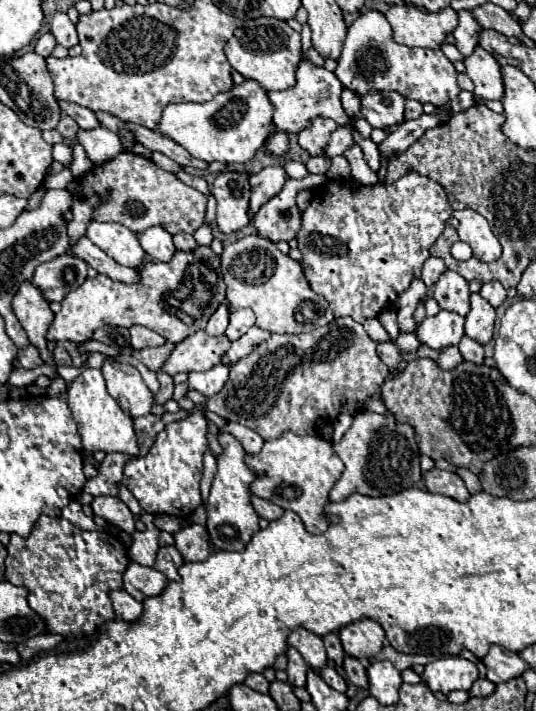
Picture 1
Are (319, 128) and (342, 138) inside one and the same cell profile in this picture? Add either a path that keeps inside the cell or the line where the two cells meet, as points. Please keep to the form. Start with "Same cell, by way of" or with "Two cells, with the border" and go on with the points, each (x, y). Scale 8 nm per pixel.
Two cells, with the border (323, 155), (324, 149), (326, 148), (326, 145), (330, 142), (330, 137), (332, 136), (332, 133), (336, 131), (337, 126)

